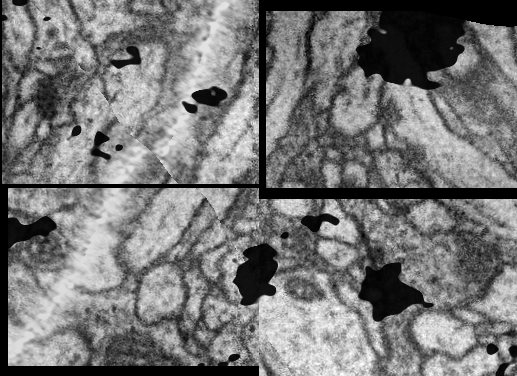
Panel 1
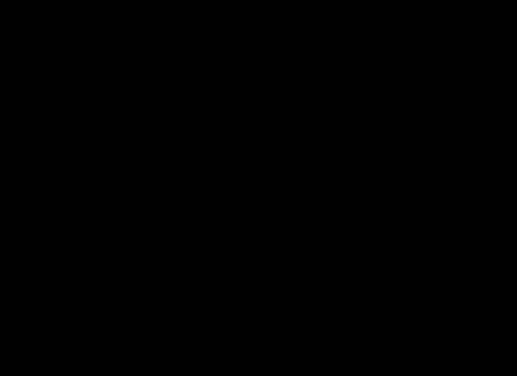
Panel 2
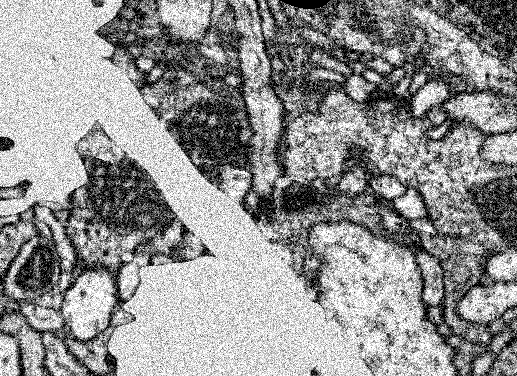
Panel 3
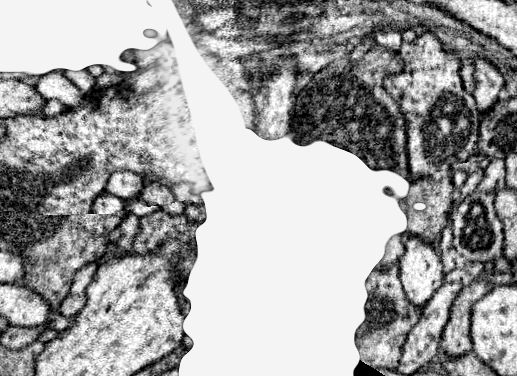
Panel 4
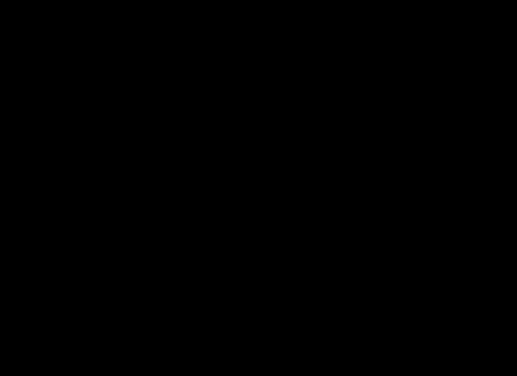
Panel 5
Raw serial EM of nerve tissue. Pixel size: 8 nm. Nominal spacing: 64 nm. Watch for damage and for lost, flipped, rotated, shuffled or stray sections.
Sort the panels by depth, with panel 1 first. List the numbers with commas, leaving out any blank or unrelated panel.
1, 3, 4

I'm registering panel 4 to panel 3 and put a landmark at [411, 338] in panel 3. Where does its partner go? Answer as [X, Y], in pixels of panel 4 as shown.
[90, 344]

